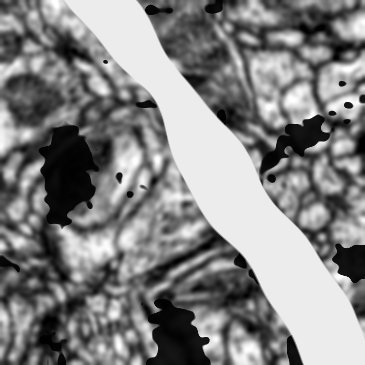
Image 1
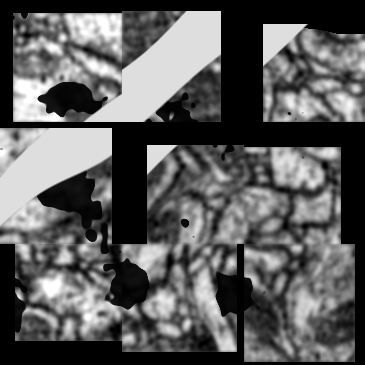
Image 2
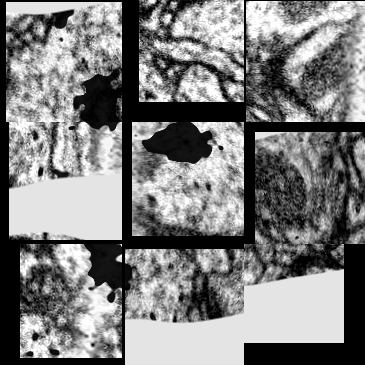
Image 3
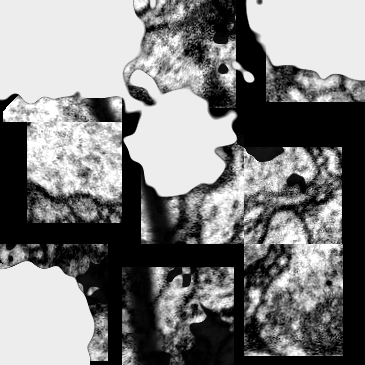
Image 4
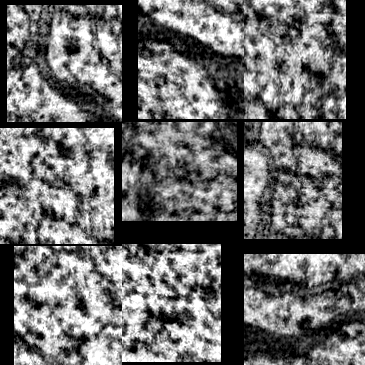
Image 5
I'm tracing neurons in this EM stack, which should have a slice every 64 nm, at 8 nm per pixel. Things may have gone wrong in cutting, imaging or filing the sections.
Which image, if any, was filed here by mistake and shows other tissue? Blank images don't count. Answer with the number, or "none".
5

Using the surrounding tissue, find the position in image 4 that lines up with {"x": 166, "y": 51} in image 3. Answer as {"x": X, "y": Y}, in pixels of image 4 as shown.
{"x": 315, "y": 189}

